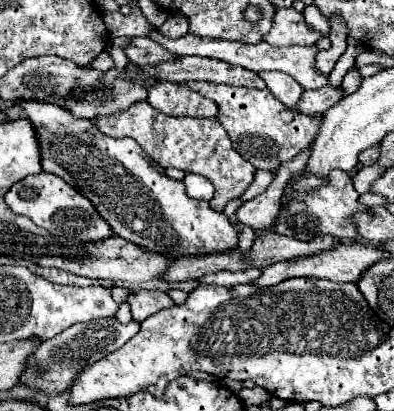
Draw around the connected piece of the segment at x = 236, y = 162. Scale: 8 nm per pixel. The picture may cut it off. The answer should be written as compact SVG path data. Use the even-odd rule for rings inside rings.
M140 101L132 105L126 113L116 113L114 117L100 117L96 123L100 133L108 137L130 137L134 139L160 167L176 167L184 173L198 173L212 181L216 187L214 197L210 199L210 209L224 211L226 205L222 201L230 201L240 197L254 177L254 165L242 159L230 139L228 133L216 119L200 119L200 117L168 117L158 113L148 101Z

